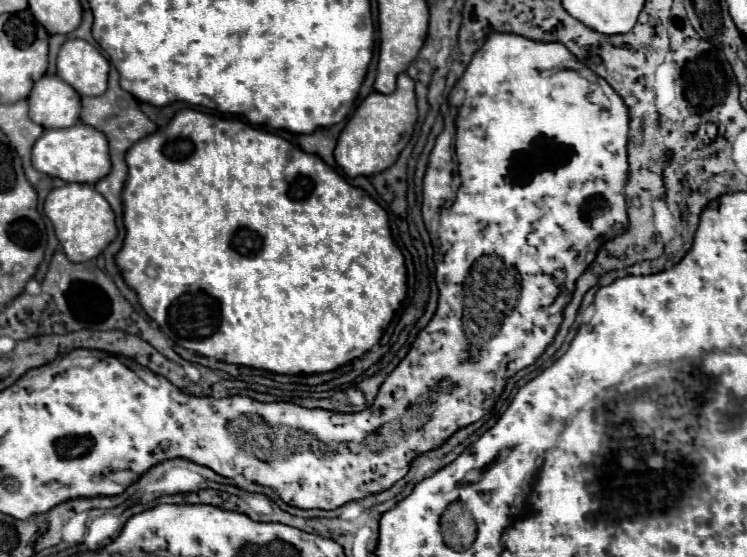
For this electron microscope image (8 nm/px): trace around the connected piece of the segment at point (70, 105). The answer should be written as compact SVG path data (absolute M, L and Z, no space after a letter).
M56 75L36 81L28 105L32 121L46 129L72 127L80 121L80 95Z

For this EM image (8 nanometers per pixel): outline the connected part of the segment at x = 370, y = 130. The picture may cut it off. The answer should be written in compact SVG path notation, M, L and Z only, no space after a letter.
M400 73L394 93L382 95L372 91L356 107L354 115L348 119L348 125L338 137L334 149L336 163L342 167L342 171L348 177L374 175L388 169L396 161L398 153L410 141L416 119L418 119L418 111L416 111L416 97L414 97L414 81L406 73Z

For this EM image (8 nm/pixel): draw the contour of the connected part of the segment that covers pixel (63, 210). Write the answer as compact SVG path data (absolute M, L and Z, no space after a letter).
M68 183L64 187L52 189L44 201L44 213L52 221L56 239L60 241L66 257L74 263L94 259L116 237L114 213L108 201L100 193L96 193L92 185Z

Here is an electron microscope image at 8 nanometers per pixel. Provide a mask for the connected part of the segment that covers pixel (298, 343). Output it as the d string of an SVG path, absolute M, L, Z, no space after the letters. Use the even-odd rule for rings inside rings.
M184 109L166 125L166 129L136 141L126 153L126 165L128 179L122 193L126 237L122 249L116 253L116 267L120 269L126 285L136 291L146 315L156 321L160 331L176 345L224 363L246 365L282 375L312 375L342 367L356 357L362 357L380 341L406 293L404 257L390 235L386 211L364 189L346 183L346 179L330 169L320 157L248 123ZM148 267L156 271L156 277L146 273Z

